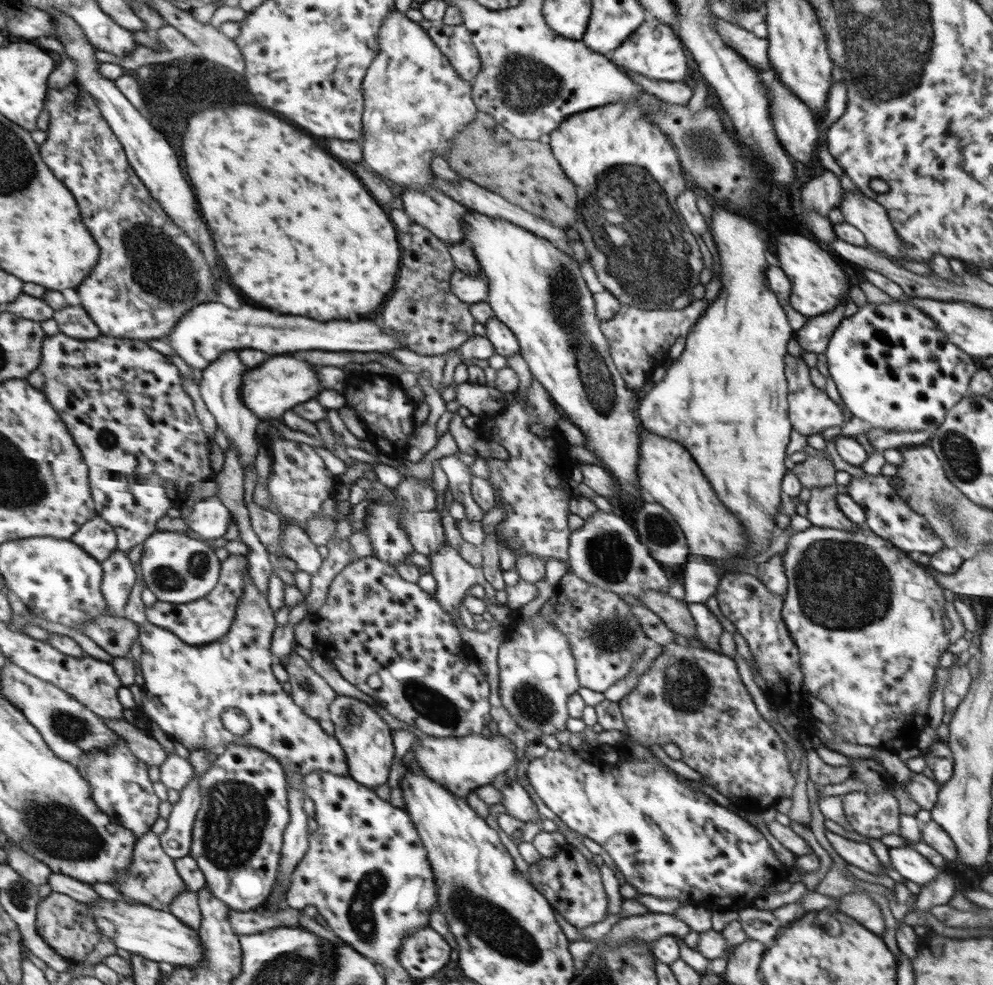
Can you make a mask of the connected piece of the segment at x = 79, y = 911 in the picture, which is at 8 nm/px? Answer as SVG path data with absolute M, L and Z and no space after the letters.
M55 891L40 903L37 925L45 941L73 963L84 962L86 956L92 954L104 938L104 932L98 926L97 917L93 916L91 905Z

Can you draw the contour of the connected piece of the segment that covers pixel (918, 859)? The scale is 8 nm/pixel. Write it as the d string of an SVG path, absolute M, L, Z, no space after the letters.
M911 845L889 848L890 862L906 880L919 886L933 883L941 875L942 868L918 853Z

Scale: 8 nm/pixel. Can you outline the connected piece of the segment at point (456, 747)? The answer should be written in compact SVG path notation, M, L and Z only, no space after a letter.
M470 734L462 737L423 736L414 748L414 760L425 769L433 780L440 781L450 792L466 797L470 791L491 783L498 775L506 772L517 759L515 745L508 737Z

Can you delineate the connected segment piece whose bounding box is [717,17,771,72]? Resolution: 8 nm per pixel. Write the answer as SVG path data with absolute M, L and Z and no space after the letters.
M719 17L717 18L717 28L720 28L724 41L736 49L742 57L746 57L746 60L751 60L760 72L771 68L767 38L758 38L754 33Z

